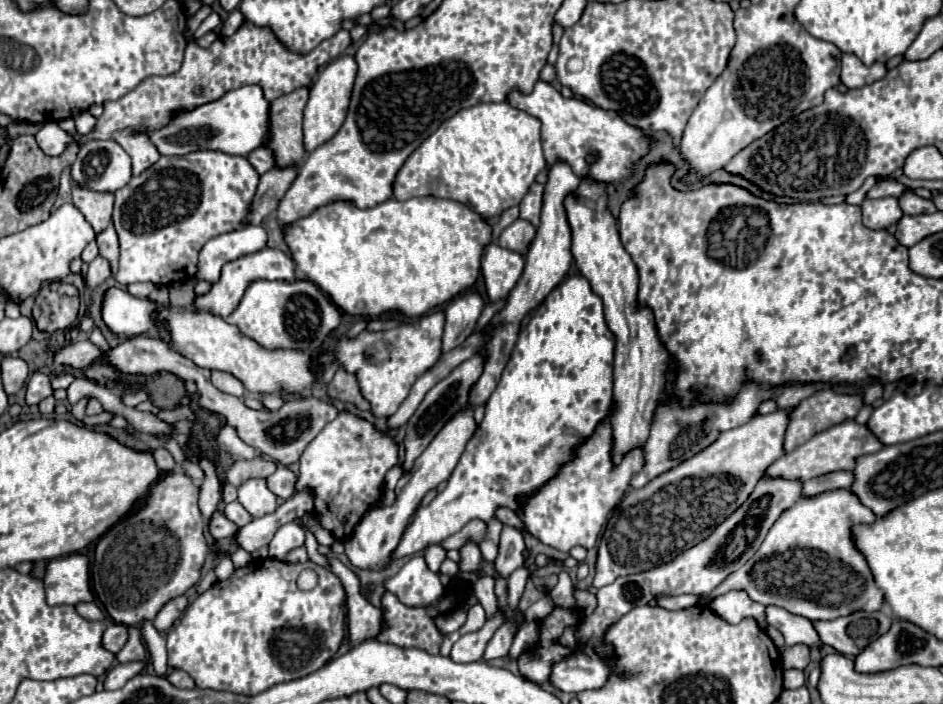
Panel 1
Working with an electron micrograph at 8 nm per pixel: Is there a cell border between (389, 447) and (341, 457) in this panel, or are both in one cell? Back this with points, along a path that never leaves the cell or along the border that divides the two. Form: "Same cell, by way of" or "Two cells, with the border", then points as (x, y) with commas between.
Same cell, by way of (364, 447)

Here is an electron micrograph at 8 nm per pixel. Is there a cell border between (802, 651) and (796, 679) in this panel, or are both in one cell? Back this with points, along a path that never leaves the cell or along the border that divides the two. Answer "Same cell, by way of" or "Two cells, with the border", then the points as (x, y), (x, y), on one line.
Two cells, with the border (783, 671), (787, 671), (790, 669), (804, 671)

